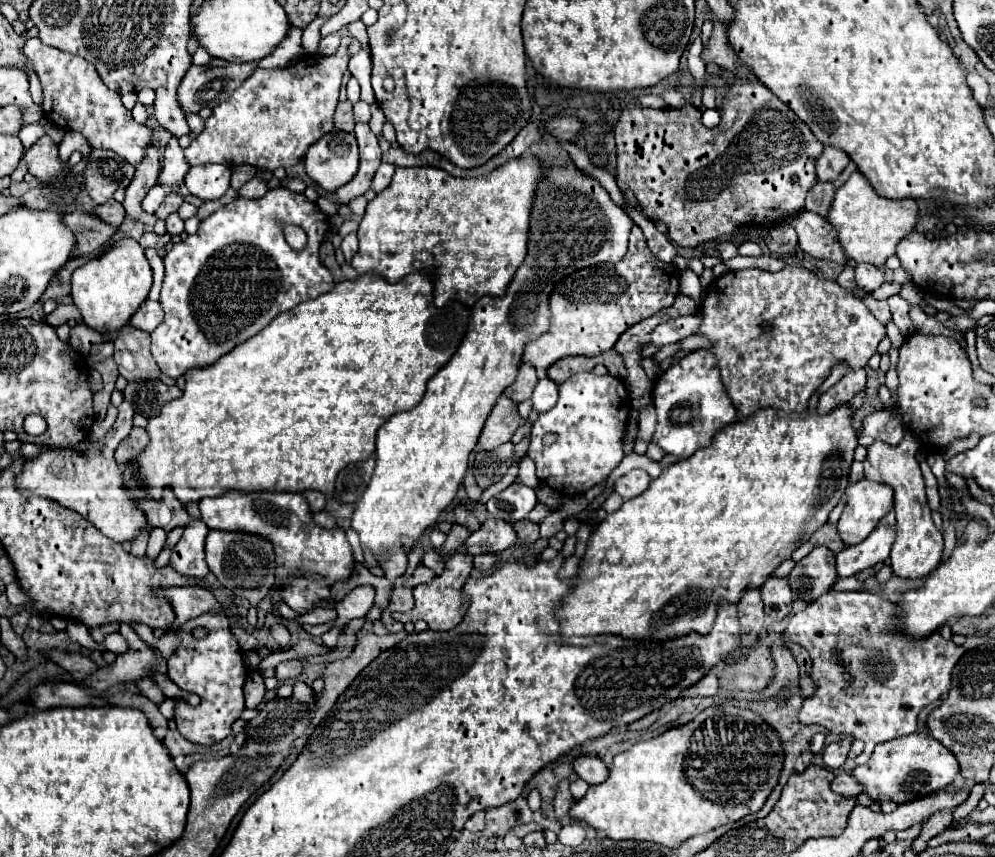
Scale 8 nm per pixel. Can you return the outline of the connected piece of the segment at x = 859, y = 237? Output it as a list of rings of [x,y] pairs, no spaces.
[[[853,172],[849,180],[835,190],[835,198],[827,212],[827,222],[835,228],[839,244],[847,258],[883,266],[885,260],[896,253],[897,244],[917,224],[917,210],[917,202],[911,198],[887,200],[877,196],[869,182],[859,172]]]

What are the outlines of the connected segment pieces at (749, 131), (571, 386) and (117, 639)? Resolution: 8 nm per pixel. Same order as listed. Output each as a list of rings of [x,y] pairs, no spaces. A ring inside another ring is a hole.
[[[735,78],[735,82],[727,82],[725,86],[725,98],[723,98],[723,114],[721,114],[721,124],[717,128],[705,128],[701,122],[701,110],[687,104],[681,110],[655,110],[655,108],[645,108],[639,104],[629,104],[623,112],[619,122],[615,124],[615,142],[617,142],[617,186],[621,188],[623,194],[631,192],[641,208],[641,212],[649,218],[649,220],[661,220],[663,224],[667,224],[669,232],[671,232],[671,240],[679,246],[699,246],[703,242],[709,240],[721,240],[723,236],[729,236],[737,226],[747,224],[747,226],[773,226],[775,222],[783,222],[785,218],[789,218],[795,210],[803,208],[805,204],[805,190],[809,190],[809,186],[813,186],[813,182],[817,182],[817,174],[815,174],[815,158],[817,154],[821,154],[823,144],[813,136],[813,132],[807,128],[805,122],[801,122],[795,112],[785,106],[777,96],[771,94],[771,90],[767,86],[763,86],[761,82],[739,82],[739,78]]]
[[[579,372],[573,378],[569,378],[567,382],[559,384],[559,402],[553,410],[539,414],[539,418],[533,424],[531,430],[531,444],[527,450],[527,456],[535,462],[537,466],[537,478],[551,486],[553,490],[557,490],[563,496],[571,496],[571,494],[583,494],[589,488],[601,484],[611,472],[613,468],[619,466],[621,458],[623,458],[623,448],[621,448],[621,438],[623,438],[623,430],[627,426],[627,418],[629,418],[629,396],[623,390],[625,384],[621,384],[619,378],[605,374],[605,376],[597,376],[593,372]],[[547,432],[555,432],[557,440],[555,444],[551,444],[549,448],[545,448],[541,444],[541,436]]]
[[[119,632],[107,634],[105,640],[101,642],[101,650],[103,650],[103,652],[113,652],[113,654],[125,652],[125,646],[127,646],[127,642],[125,642],[125,638],[123,638]]]

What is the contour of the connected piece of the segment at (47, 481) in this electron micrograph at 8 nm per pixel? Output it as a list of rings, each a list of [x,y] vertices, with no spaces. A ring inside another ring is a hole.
[[[123,400],[119,406],[117,420],[105,440],[91,442],[89,452],[85,456],[75,454],[71,448],[59,450],[59,448],[49,446],[47,450],[41,452],[39,458],[25,462],[21,476],[17,476],[17,486],[21,486],[21,490],[29,490],[37,496],[57,500],[61,506],[79,512],[81,516],[89,518],[89,522],[93,522],[105,536],[113,538],[115,542],[133,540],[137,536],[137,532],[143,526],[147,526],[147,522],[145,522],[145,516],[141,514],[141,510],[137,510],[137,506],[133,506],[133,498],[129,498],[129,494],[125,494],[125,486],[121,486],[121,466],[113,458],[115,448],[119,446],[119,442],[123,438],[129,436],[129,432],[133,428],[133,414],[135,412],[133,412],[131,402]]]

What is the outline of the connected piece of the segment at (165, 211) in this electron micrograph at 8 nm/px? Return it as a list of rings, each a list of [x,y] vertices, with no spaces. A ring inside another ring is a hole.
[[[169,194],[167,198],[165,198],[165,202],[157,208],[157,212],[155,212],[155,216],[159,218],[159,220],[167,220],[167,216],[169,214],[173,214],[173,212],[177,212],[177,208],[181,206],[181,202],[183,202],[183,196],[179,196],[179,194]]]

